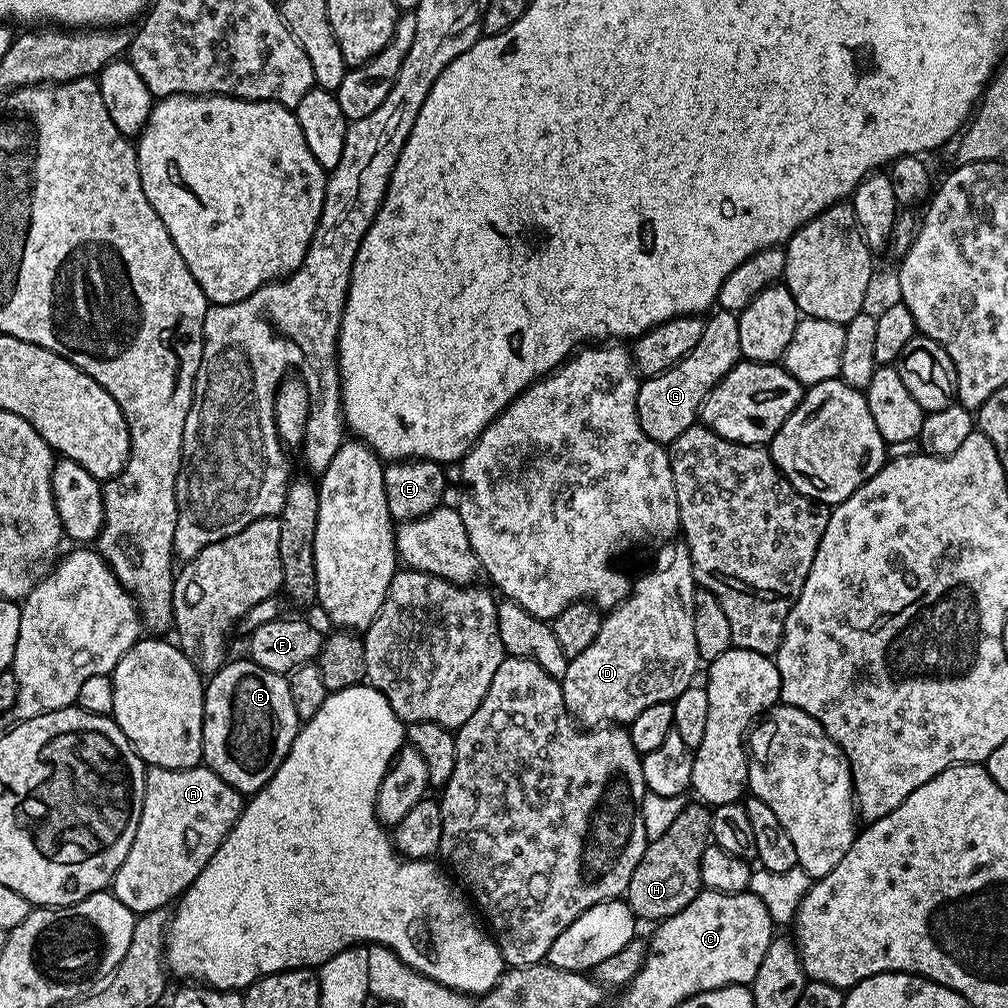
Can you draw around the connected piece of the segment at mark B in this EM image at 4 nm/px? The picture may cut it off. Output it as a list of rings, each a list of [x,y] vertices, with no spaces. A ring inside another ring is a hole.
[[[249,658],[229,659],[224,667],[218,669],[217,672],[211,673],[204,690],[204,729],[202,730],[204,754],[202,760],[213,772],[218,773],[227,784],[234,786],[237,792],[241,794],[254,794],[259,788],[266,786],[266,782],[270,782],[270,778],[274,778],[278,766],[282,766],[286,754],[290,754],[290,746],[294,742],[294,738],[300,733],[301,727],[302,721],[298,718],[298,714],[294,710],[294,698],[290,698],[290,686],[288,685],[287,675],[271,673],[270,670],[263,669],[262,666],[256,665],[255,662]]]

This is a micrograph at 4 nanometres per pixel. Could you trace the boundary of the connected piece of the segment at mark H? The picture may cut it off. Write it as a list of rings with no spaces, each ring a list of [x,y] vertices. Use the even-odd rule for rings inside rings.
[[[685,803],[682,814],[674,818],[662,838],[648,841],[642,862],[638,862],[634,874],[630,874],[626,899],[632,913],[641,921],[659,922],[678,914],[678,910],[690,906],[692,899],[702,890],[700,867],[702,854],[710,843],[712,813],[703,803],[695,803]]]

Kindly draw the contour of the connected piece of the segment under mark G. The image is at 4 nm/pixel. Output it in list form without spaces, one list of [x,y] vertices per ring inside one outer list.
[[[713,311],[705,319],[698,346],[694,346],[694,350],[690,350],[690,354],[683,356],[670,370],[649,376],[641,383],[636,399],[636,413],[642,430],[651,440],[667,446],[674,438],[678,438],[678,434],[697,423],[700,408],[710,390],[714,390],[720,379],[742,359],[738,346],[739,321],[737,313]]]

